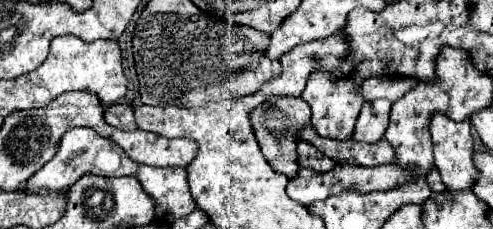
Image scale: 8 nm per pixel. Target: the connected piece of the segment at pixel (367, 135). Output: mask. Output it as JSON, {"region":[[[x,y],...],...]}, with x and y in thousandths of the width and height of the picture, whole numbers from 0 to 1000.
{"region":[[[789,437],[740,445],[728,498],[728,524],[720,541],[716,611],[728,611],[728,620],[773,611],[789,550],[789,489],[793,489]]]}

